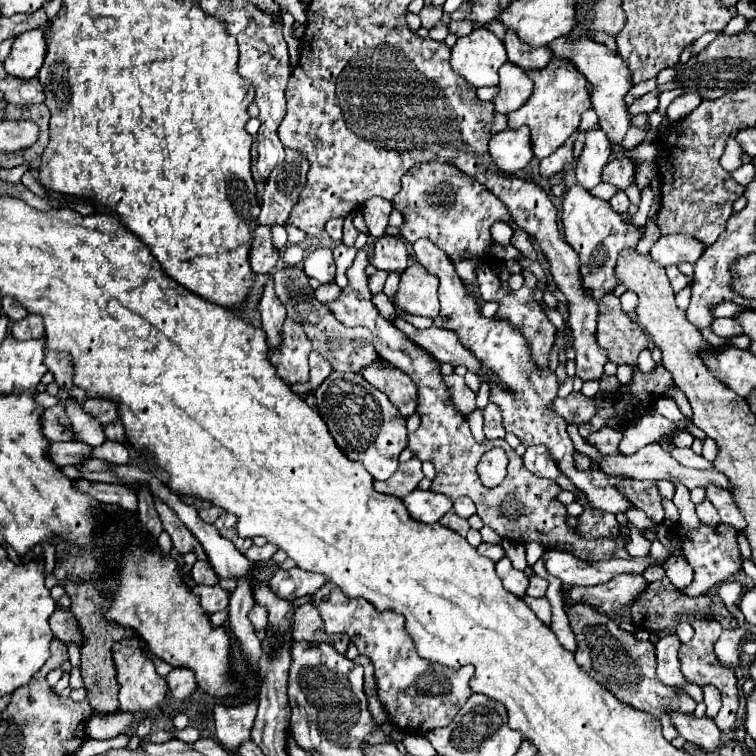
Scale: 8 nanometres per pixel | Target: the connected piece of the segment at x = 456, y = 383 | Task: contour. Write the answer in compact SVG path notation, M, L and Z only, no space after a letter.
M450 374L450 376L444 376L444 384L450 392L450 402L452 406L456 406L456 410L468 418L474 408L476 408L476 394L464 384L464 378L462 376L456 376L456 374Z

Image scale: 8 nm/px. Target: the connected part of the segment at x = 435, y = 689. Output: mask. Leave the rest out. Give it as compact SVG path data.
M328 582L320 592L314 594L316 608L324 620L324 630L328 634L344 632L356 644L358 652L370 656L376 668L378 698L388 710L388 718L406 734L424 734L438 726L448 726L464 702L470 698L472 690L468 680L474 674L472 664L462 670L448 670L442 664L428 662L418 656L414 640L404 628L404 616L396 612L378 612L370 602L356 598L346 598L336 584Z

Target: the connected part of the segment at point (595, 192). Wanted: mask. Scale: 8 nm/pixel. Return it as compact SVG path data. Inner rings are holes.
M600 182L596 188L590 188L588 192L590 192L592 196L596 196L596 198L602 198L602 200L610 200L610 196L612 196L616 190L618 190L616 186L610 186L610 184L604 184L604 182Z

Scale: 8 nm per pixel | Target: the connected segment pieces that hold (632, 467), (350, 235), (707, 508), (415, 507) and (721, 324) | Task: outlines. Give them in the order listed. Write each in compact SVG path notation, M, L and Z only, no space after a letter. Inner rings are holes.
M648 444L648 446L640 448L632 456L602 456L598 460L598 468L604 470L606 474L610 474L610 476L626 476L626 478L634 478L634 480L668 480L672 484L684 484L688 490L698 488L698 486L706 488L708 484L716 484L718 488L724 488L724 490L732 492L732 484L728 484L728 480L726 480L726 476L722 472L684 468L660 444Z
M350 212L350 214L344 218L344 238L342 238L342 242L344 242L346 246L352 246L354 240L356 240L356 236L358 236L358 230L354 228L352 220L354 220L354 212Z
M704 500L704 502L700 502L700 504L696 506L696 514L698 514L698 518L700 518L702 522L720 524L720 516L718 516L716 508L712 506L712 502L708 502L708 500Z
M414 490L408 496L402 498L404 506L408 508L408 512L412 516L416 516L418 522L424 524L434 524L438 522L450 508L452 508L452 500L444 494L436 494L436 492L424 492L424 490Z
M716 318L712 322L712 332L718 334L718 336L732 338L732 336L742 334L742 328L740 328L740 324L734 318Z

